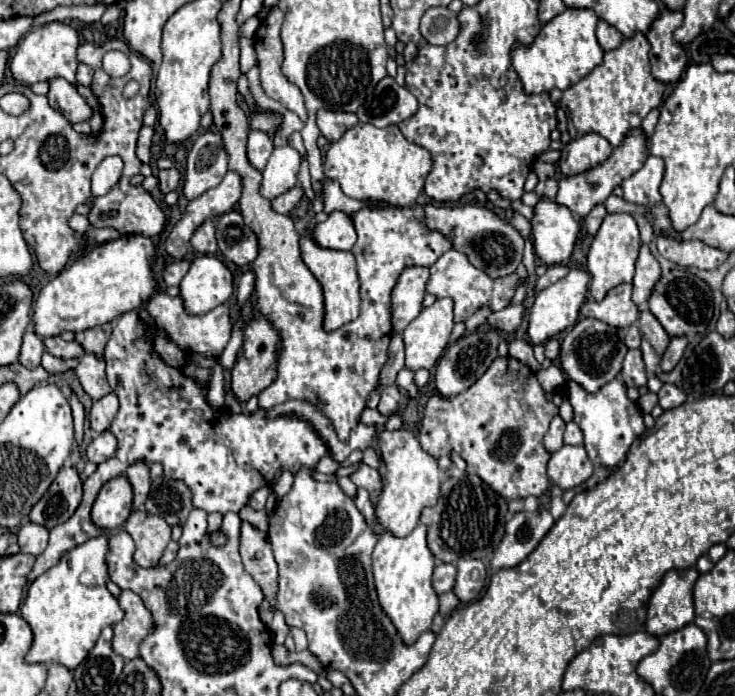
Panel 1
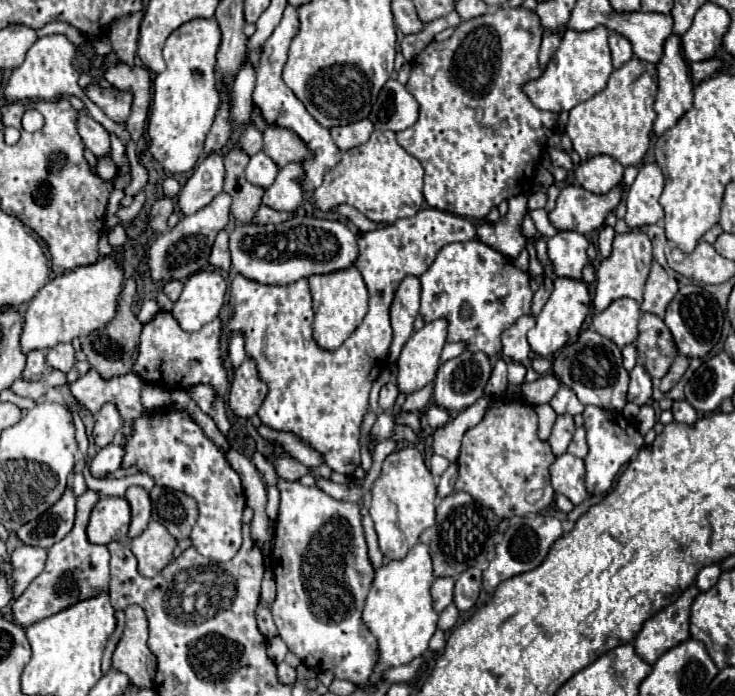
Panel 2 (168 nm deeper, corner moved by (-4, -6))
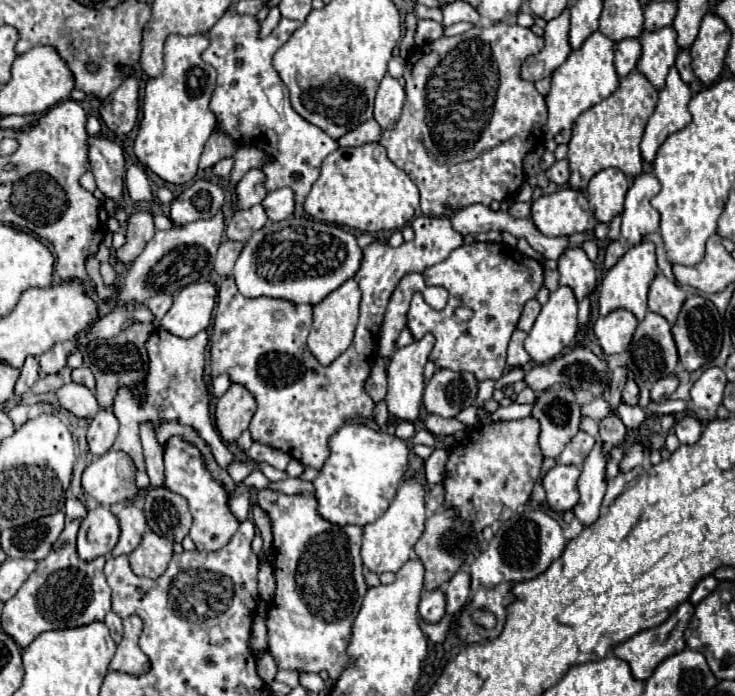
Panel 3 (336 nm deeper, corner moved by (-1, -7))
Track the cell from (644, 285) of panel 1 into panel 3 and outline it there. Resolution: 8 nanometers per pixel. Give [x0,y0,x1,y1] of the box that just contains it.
[649,272,685,322]

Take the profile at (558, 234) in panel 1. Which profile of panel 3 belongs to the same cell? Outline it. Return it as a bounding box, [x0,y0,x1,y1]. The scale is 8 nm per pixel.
[557,246,597,300]

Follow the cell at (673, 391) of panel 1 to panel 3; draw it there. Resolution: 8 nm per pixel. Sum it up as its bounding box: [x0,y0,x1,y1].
[673,414,701,444]

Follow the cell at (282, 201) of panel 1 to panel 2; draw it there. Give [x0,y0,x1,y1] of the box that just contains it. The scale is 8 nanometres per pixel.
[252,205,288,225]

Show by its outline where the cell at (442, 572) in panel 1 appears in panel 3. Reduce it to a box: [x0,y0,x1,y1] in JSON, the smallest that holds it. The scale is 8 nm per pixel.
[419,588,445,622]

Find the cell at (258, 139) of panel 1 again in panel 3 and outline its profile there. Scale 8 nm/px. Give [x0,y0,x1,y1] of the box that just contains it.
[237,168,267,208]

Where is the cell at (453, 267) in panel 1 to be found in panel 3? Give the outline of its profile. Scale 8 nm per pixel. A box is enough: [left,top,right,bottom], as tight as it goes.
[407,242,543,380]

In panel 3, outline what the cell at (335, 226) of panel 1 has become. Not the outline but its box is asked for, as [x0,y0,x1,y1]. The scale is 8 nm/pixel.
[233,216,361,304]

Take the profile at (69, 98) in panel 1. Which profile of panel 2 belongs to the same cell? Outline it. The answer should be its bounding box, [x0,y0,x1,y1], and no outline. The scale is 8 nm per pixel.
[78,111,110,159]

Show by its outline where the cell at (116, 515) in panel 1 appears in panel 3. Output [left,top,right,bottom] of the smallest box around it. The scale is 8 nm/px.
[77,506,119,560]

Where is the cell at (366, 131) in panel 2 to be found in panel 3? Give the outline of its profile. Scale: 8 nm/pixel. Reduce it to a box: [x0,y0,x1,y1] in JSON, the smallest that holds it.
[337,120,381,148]

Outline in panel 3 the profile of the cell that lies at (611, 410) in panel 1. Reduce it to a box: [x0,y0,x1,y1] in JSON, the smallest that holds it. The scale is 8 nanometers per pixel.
[575,440,607,526]

